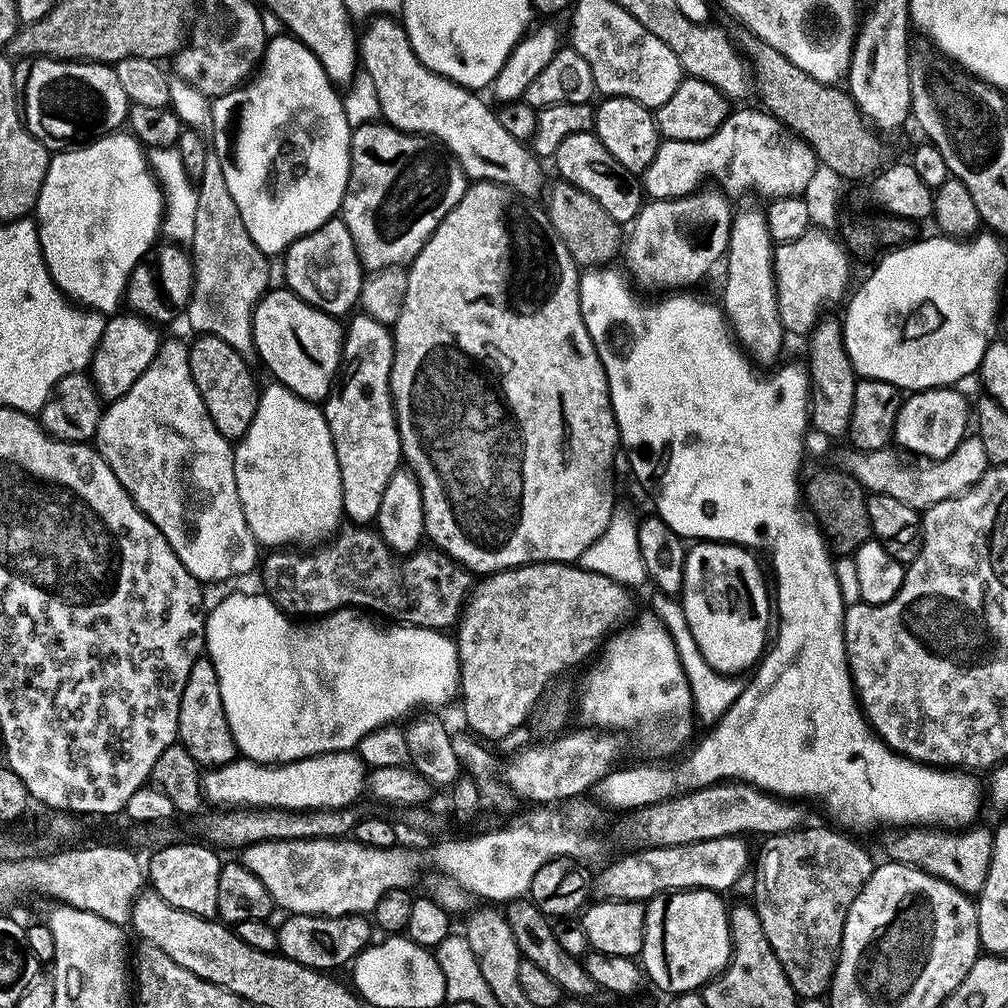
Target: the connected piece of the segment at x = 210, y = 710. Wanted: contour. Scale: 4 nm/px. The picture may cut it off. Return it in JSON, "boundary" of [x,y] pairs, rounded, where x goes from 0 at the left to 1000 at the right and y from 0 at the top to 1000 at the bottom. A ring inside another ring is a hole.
{"boundary":[[[205,653],[192,657],[192,665],[188,665],[188,677],[185,677],[185,688],[181,688],[178,737],[202,764],[219,762],[232,757],[236,752],[232,728],[228,724],[228,716],[224,712],[224,700],[220,696],[220,681],[216,677],[216,665]]]}

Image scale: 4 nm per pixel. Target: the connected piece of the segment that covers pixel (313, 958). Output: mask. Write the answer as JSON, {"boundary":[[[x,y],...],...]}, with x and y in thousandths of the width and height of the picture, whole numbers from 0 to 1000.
{"boundary":[[[291,909],[276,921],[276,940],[285,950],[322,966],[332,960],[344,961],[349,953],[370,936],[371,921],[360,909]]]}

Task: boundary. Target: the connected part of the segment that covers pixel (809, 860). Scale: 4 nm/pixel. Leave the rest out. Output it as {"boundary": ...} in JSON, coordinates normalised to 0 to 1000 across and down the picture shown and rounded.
{"boundary":[[[804,820],[761,830],[754,841],[754,858],[748,868],[748,900],[752,911],[756,911],[756,923],[760,923],[760,931],[764,931],[764,938],[768,938],[768,946],[772,946],[772,954],[776,954],[776,962],[780,962],[780,970],[784,970],[784,978],[788,978],[795,993],[813,992],[824,985],[843,899],[851,895],[851,887],[855,887],[871,860],[870,854],[865,854],[864,847],[848,837],[844,828],[828,820]]]}

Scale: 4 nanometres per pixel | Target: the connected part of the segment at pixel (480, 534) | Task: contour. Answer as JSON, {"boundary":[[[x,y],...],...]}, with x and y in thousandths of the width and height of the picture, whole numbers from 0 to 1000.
{"boundary":[[[469,182],[465,186],[464,191],[458,196],[458,200],[454,200],[454,204],[450,204],[450,208],[446,208],[446,212],[440,217],[438,224],[435,224],[429,238],[423,240],[419,252],[415,252],[415,256],[404,267],[406,288],[403,289],[398,314],[395,315],[391,324],[393,350],[391,351],[391,367],[389,368],[389,398],[393,404],[393,418],[399,435],[400,459],[413,471],[413,477],[417,479],[419,486],[421,513],[423,514],[421,527],[424,535],[430,536],[428,539],[436,547],[452,557],[457,563],[469,569],[477,567],[475,570],[480,573],[494,567],[507,567],[510,563],[520,563],[524,560],[571,560],[575,558],[578,551],[601,530],[601,526],[606,520],[607,510],[613,503],[612,497],[607,497],[607,480],[603,477],[603,471],[607,468],[607,459],[611,456],[611,447],[614,449],[617,444],[615,424],[610,415],[606,385],[603,382],[601,367],[597,363],[597,355],[593,351],[593,347],[589,343],[589,335],[585,335],[585,327],[581,327],[581,319],[577,315],[577,304],[575,303],[575,275],[577,270],[562,246],[562,241],[551,230],[543,209],[539,205],[531,206],[528,202],[531,201],[525,195],[514,193],[511,187],[504,187],[501,183]]]}

